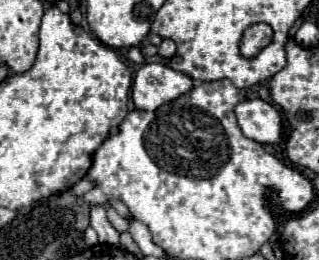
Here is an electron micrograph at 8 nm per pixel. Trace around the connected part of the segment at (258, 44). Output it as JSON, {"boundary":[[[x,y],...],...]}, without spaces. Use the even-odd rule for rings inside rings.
{"boundary":[[[257,23],[251,25],[249,29],[245,29],[243,37],[239,44],[240,53],[247,58],[255,57],[272,41],[273,30],[265,23]]]}

